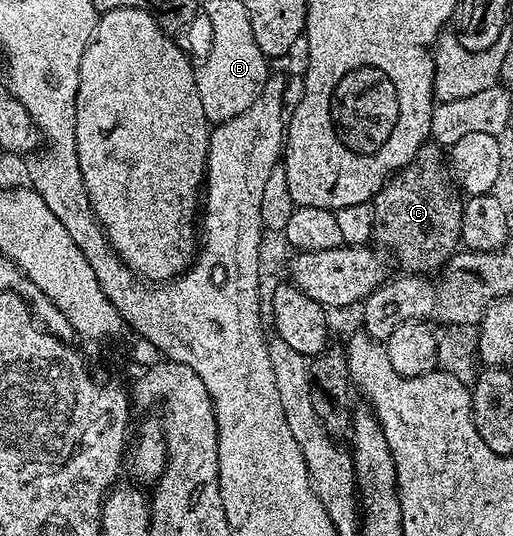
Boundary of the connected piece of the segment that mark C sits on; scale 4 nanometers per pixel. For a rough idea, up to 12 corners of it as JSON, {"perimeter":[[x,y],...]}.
{"perimeter":[[432,140],[371,203],[372,237],[429,275],[461,249],[465,199]]}

